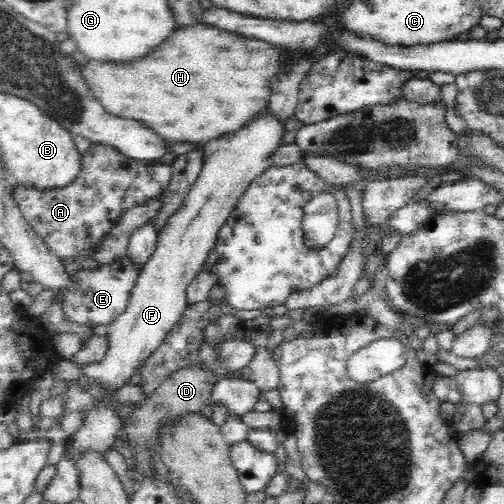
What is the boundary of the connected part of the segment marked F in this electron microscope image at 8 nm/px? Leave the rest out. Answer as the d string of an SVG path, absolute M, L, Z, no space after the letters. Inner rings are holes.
M266 110L238 132L221 136L218 140L212 140L203 147L204 164L196 182L190 187L182 206L159 230L155 251L149 261L143 264L130 292L129 300L126 302L126 308L122 314L110 322L110 329L106 334L108 336L106 356L100 362L90 363L81 370L81 374L84 376L100 382L106 396L111 398L114 390L126 386L130 376L138 374L140 365L162 344L168 331L178 322L180 315L188 305L186 297L188 285L194 276L202 270L208 254L216 246L216 236L218 236L222 224L232 214L236 202L240 200L240 196L244 194L248 184L270 167L268 161L270 161L270 156L281 146L283 133L283 124L278 119L271 118Z

